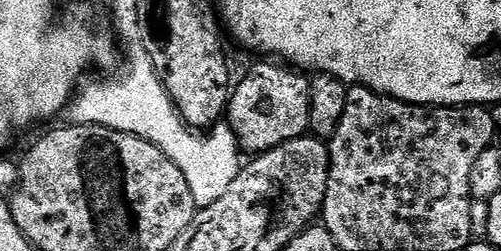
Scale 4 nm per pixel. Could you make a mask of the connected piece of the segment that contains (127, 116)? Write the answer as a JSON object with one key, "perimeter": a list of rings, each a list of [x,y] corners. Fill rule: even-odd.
{"perimeter":[[[137,49],[136,70],[130,71],[128,78],[122,79],[121,82],[92,82],[82,90],[70,102],[70,111],[72,110],[73,116],[76,117],[73,119],[86,126],[105,126],[118,132],[133,134],[142,140],[150,140],[150,144],[154,144],[167,158],[174,160],[174,164],[178,164],[178,172],[186,176],[186,185],[190,187],[190,196],[194,196],[197,207],[214,204],[214,200],[218,200],[225,194],[226,188],[234,184],[242,165],[242,151],[227,121],[217,122],[210,132],[201,132],[188,126],[182,120],[178,108],[172,103],[171,96],[166,92],[150,56],[144,49]]]}

